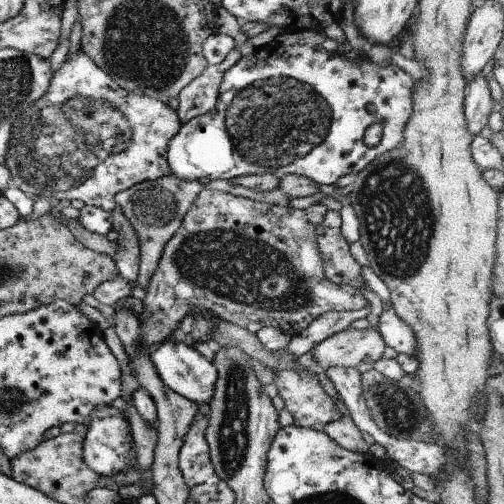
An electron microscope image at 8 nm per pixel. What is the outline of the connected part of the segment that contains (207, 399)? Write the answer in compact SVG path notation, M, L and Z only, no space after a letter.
M164 341L152 349L151 361L164 384L196 404L210 404L214 396L217 370L213 361L201 356L194 347L182 342Z

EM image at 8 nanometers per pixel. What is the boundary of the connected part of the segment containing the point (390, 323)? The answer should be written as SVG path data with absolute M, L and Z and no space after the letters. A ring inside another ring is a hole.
M392 304L383 307L377 325L386 346L391 346L398 353L415 355L418 352L418 345L414 329L397 315Z

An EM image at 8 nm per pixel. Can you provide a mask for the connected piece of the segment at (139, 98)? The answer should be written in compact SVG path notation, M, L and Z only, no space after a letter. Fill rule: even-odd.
M82 48L77 52L66 55L62 66L53 72L52 80L46 92L41 96L41 99L34 102L30 112L26 118L21 120L21 122L14 123L11 128L5 165L11 172L11 177L14 178L17 188L34 199L39 196L54 197L58 200L57 204L59 204L60 200L82 200L86 205L94 205L110 213L117 206L115 196L120 191L129 189L135 184L153 181L171 174L171 168L167 161L167 150L170 139L179 131L182 125L177 112L161 100L146 95L130 94L127 90L122 90L122 87L118 86L118 83L114 82L113 78L110 78L106 72L94 64L94 61Z

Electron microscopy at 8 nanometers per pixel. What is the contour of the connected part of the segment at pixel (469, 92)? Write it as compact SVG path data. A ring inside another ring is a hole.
M483 70L467 82L464 104L468 128L476 136L482 128L488 126L488 116L497 106L490 95L490 87Z

